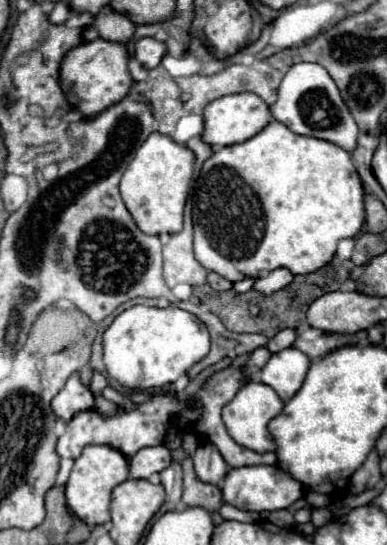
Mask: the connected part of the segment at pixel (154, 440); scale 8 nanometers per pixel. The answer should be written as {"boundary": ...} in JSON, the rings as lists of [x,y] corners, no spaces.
{"boundary":[[[227,366],[219,372],[215,372],[213,376],[209,376],[200,390],[194,395],[194,400],[189,404],[189,400],[179,400],[177,394],[165,394],[159,392],[155,394],[151,400],[139,404],[133,410],[119,410],[115,416],[105,418],[101,416],[97,410],[85,410],[75,414],[67,428],[65,434],[59,438],[57,442],[57,454],[61,458],[79,458],[83,448],[87,444],[109,444],[113,448],[117,448],[119,452],[123,452],[127,458],[135,456],[141,448],[145,446],[159,446],[165,442],[167,436],[167,428],[169,424],[175,424],[179,430],[195,430],[193,434],[207,438],[209,442],[213,442],[217,446],[217,450],[221,452],[221,456],[225,458],[225,462],[231,468],[243,468],[243,466],[275,466],[277,464],[277,454],[257,454],[253,450],[247,450],[243,446],[239,446],[227,432],[223,420],[221,420],[221,410],[225,404],[229,404],[233,400],[233,396],[237,394],[237,390],[247,384],[247,376],[245,376],[245,368],[235,368],[235,366]]]}

